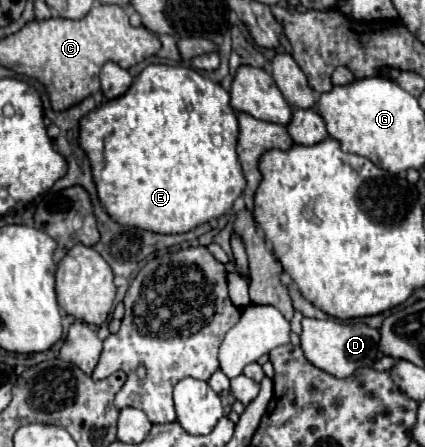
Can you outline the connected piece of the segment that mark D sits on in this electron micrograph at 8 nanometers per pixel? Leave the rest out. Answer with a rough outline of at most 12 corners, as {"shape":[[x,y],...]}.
{"shape":[[332,318],[302,320],[302,350],[348,378],[382,356],[380,332]]}

